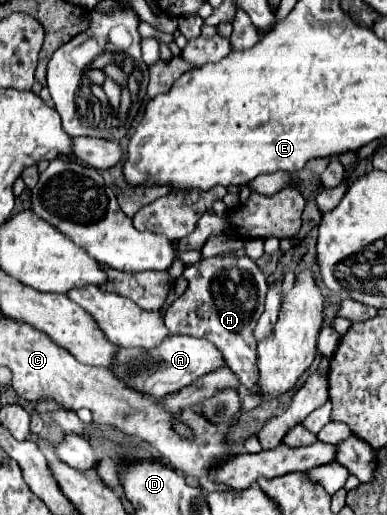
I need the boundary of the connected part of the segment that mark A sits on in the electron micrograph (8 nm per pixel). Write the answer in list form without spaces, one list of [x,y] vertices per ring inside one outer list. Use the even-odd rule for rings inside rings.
[[[168,336],[158,348],[140,350],[140,348],[120,348],[112,366],[112,374],[124,380],[130,388],[144,392],[152,398],[164,398],[168,394],[178,392],[184,386],[190,386],[204,374],[210,374],[222,368],[226,362],[220,356],[218,348],[204,340],[192,336]]]

